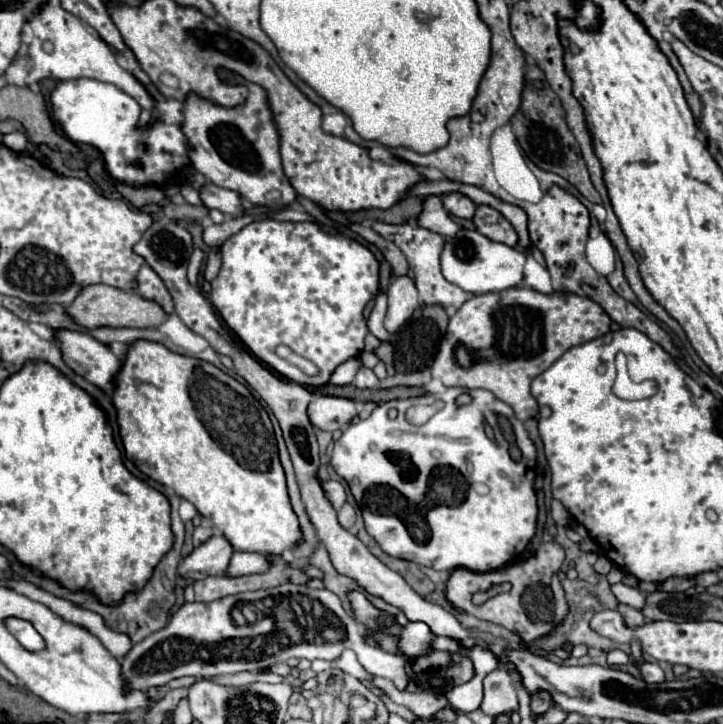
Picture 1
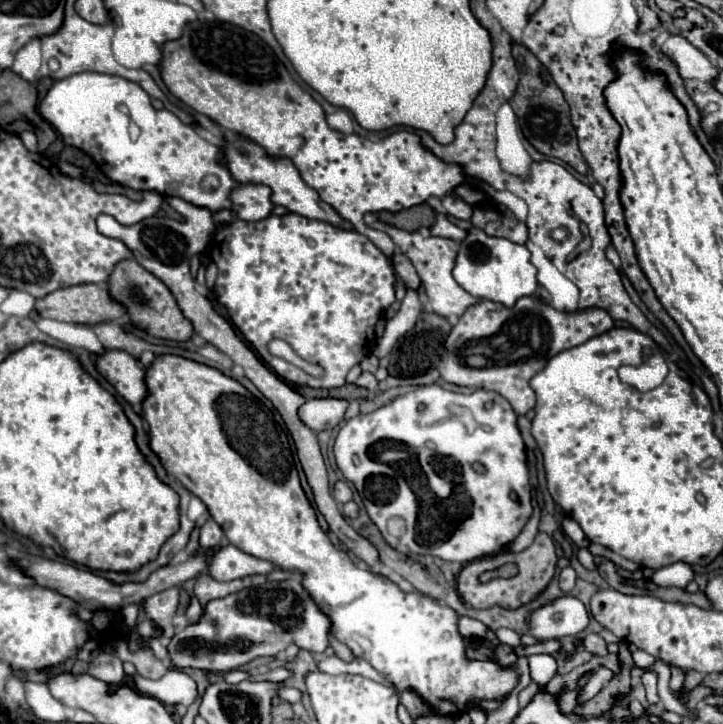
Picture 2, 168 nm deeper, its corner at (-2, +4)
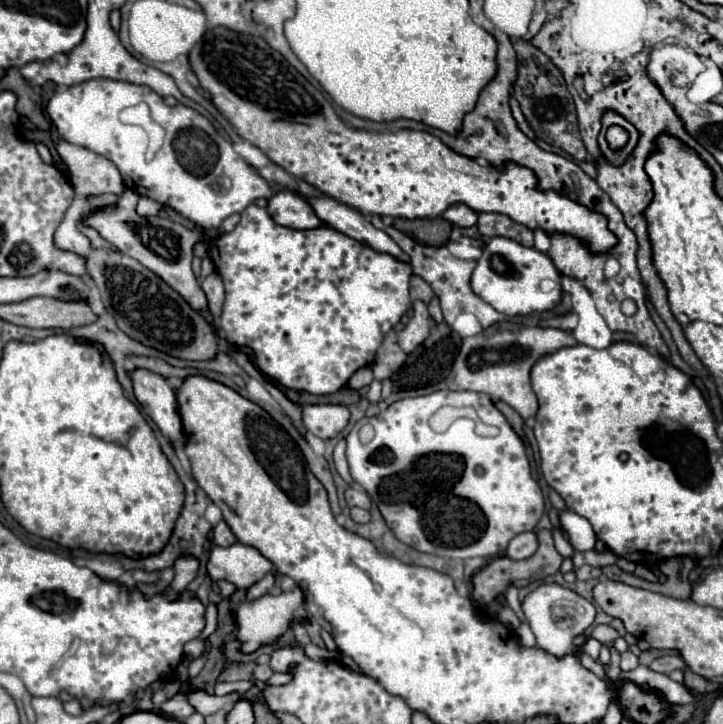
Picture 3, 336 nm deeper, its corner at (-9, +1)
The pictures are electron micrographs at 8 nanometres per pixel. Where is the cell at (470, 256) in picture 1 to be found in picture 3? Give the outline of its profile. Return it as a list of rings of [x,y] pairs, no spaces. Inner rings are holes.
[[[493,237],[487,247],[483,249],[481,259],[477,261],[477,267],[471,277],[473,291],[485,299],[489,305],[493,305],[499,313],[515,317],[515,315],[529,315],[535,311],[551,311],[555,309],[563,299],[561,289],[561,273],[553,265],[551,257],[533,249],[523,247],[513,239],[505,237]],[[551,279],[555,281],[555,287],[551,291],[541,291],[541,281]]]

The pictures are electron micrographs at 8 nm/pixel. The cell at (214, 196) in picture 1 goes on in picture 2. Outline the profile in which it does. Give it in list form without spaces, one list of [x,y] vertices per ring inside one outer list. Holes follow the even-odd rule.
[[[240,184],[230,192],[232,210],[240,220],[262,220],[272,212],[270,188],[262,184]]]

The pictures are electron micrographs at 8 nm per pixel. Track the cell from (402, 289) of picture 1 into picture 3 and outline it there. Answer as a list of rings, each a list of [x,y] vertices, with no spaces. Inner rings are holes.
[[[415,301],[415,305],[413,305],[413,317],[405,325],[405,329],[399,331],[399,335],[397,335],[399,347],[405,353],[411,353],[417,345],[421,345],[427,339],[427,335],[429,335],[427,305],[421,303],[421,301]]]

